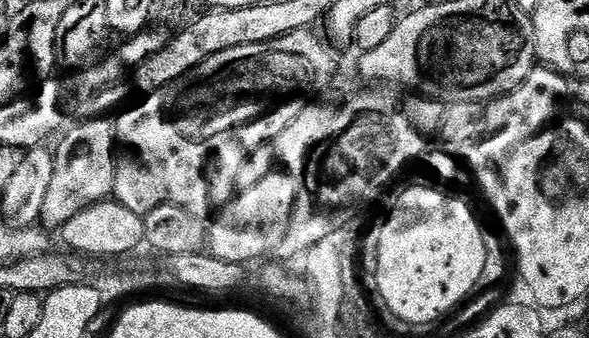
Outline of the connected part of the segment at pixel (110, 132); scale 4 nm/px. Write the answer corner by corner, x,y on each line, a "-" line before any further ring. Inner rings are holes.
88,118
85,124
69,127
67,131
59,137
60,145
55,145
54,155
56,165
54,166
54,178
50,181
48,193
46,193
46,203
42,206
40,224
48,230
58,230
74,214
86,210
86,206
94,206
109,199
114,193
114,182
116,181
116,162
118,159
118,141
113,121
108,118

